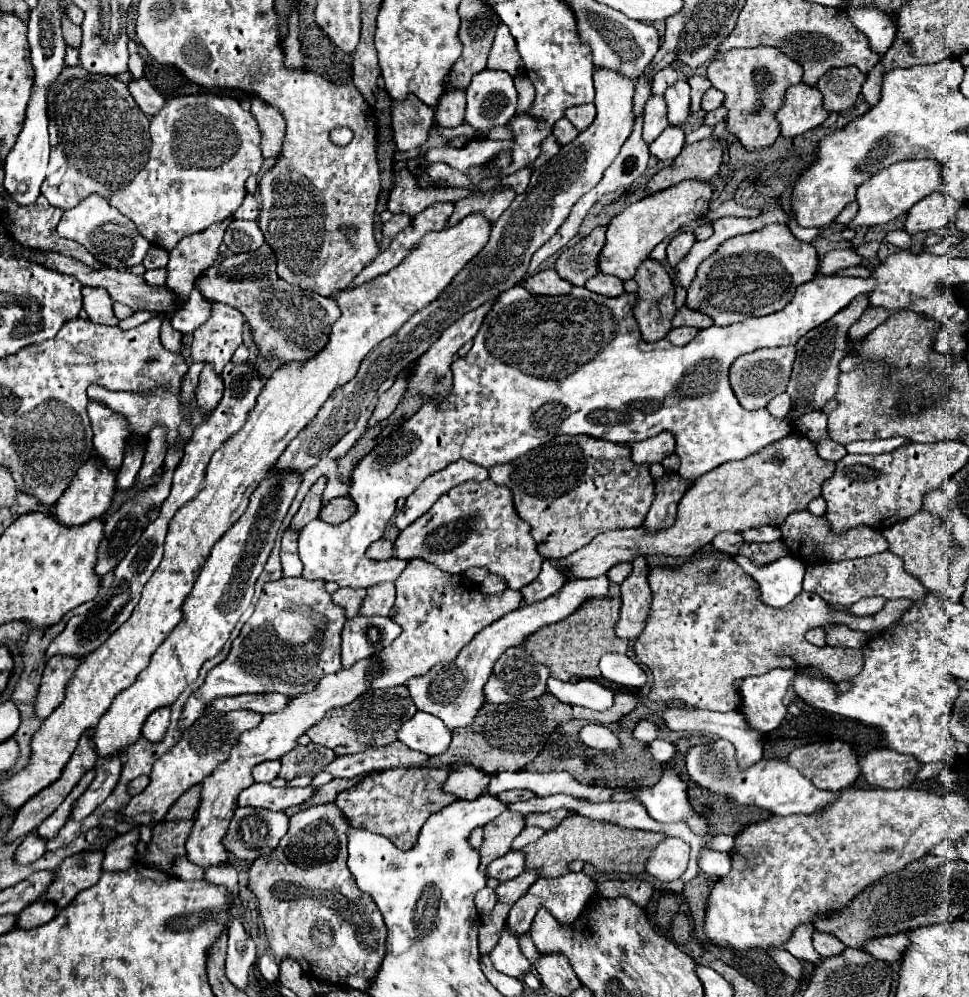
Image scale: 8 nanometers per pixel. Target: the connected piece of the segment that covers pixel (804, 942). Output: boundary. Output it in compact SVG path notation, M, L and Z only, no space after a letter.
M798 927L790 939L790 943L786 943L786 949L798 959L798 961L806 961L812 963L816 967L816 963L822 961L822 955L816 953L816 949L812 947L812 927Z

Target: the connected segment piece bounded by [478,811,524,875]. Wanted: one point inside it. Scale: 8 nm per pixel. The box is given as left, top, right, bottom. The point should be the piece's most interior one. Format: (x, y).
(498, 835)

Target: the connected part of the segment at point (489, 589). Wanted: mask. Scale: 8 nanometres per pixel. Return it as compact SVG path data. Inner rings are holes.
M488 575L482 583L480 583L480 589L484 593L502 593L506 589L506 581L504 579L498 579L496 575Z

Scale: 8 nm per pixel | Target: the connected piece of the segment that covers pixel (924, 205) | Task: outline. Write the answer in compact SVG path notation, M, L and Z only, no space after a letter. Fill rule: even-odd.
M934 191L926 199L918 201L910 211L906 219L906 231L918 233L918 231L932 231L940 229L948 223L948 215L944 213L944 193Z

